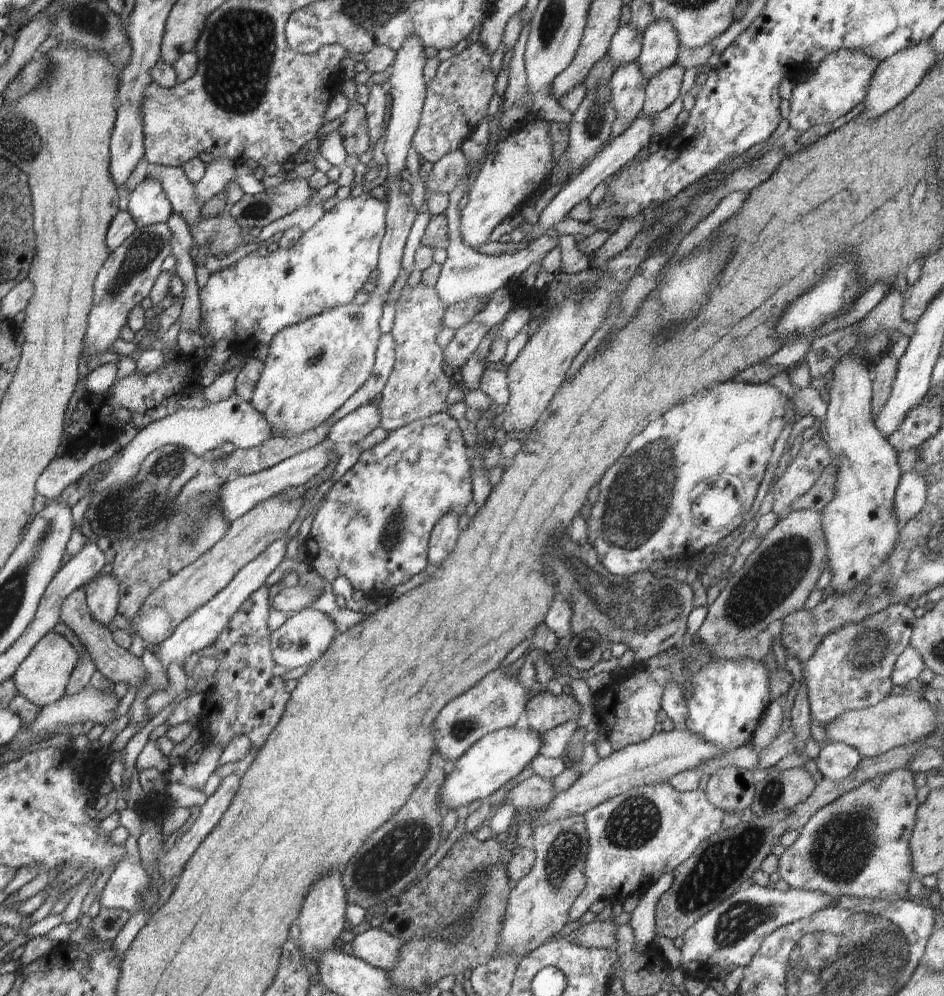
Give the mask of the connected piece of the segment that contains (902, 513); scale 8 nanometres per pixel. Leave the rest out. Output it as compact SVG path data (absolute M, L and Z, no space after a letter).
M910 471L900 477L894 498L894 514L898 518L898 526L903 527L922 511L926 504L926 490L928 484L923 474Z

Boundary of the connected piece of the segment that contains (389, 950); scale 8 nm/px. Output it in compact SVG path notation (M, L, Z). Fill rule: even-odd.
M373 927L355 930L355 935L351 944L356 957L386 972L396 966L400 958L400 946L403 945L401 941Z

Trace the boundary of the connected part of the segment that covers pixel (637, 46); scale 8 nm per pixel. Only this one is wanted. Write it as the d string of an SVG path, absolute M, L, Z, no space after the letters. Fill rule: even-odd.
M625 24L612 36L608 47L608 56L614 68L620 68L628 62L637 60L642 52L642 33L636 32L632 24Z

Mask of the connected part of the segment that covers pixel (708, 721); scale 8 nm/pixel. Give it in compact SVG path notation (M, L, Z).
M750 658L718 659L702 666L692 678L692 698L687 700L688 720L684 728L698 738L722 748L737 749L749 744L770 700L768 668Z

